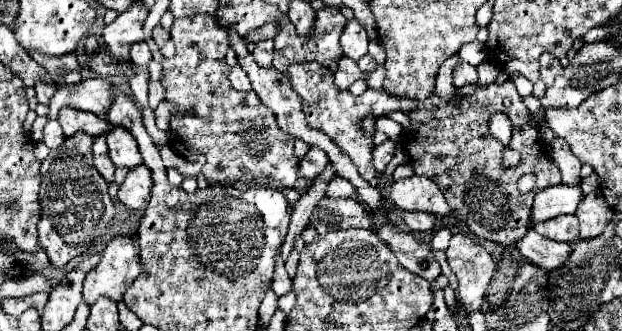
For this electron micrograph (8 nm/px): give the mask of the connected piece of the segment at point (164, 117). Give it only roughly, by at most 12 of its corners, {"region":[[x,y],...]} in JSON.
{"region":[[162,100],[156,108],[156,126],[168,130],[170,118],[178,114],[172,102]]}

